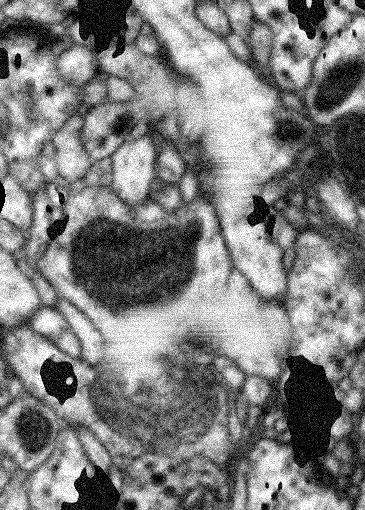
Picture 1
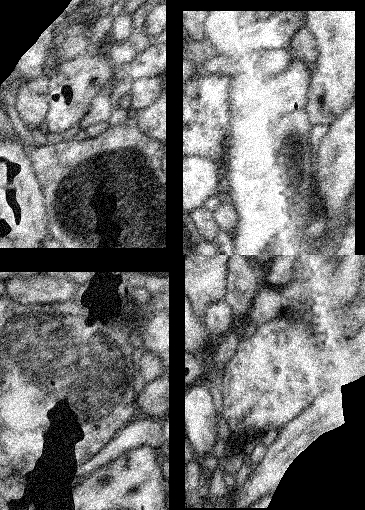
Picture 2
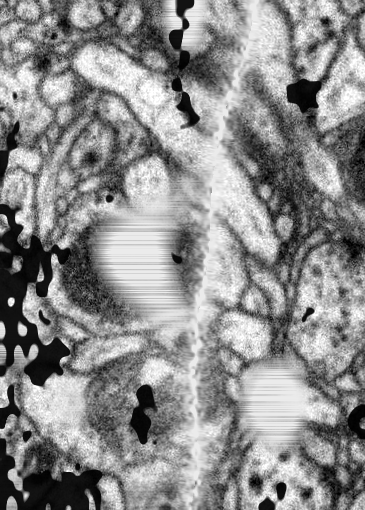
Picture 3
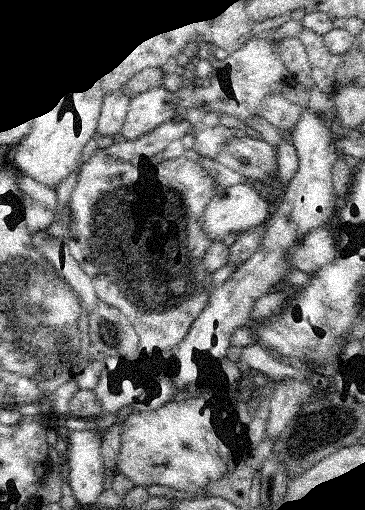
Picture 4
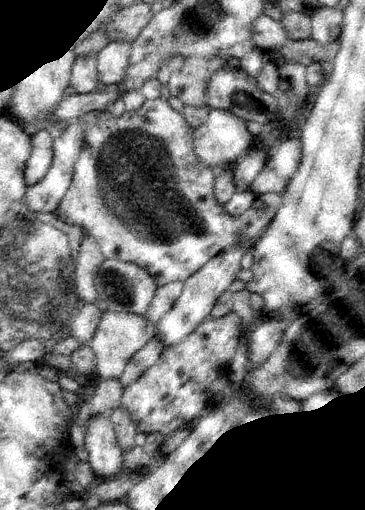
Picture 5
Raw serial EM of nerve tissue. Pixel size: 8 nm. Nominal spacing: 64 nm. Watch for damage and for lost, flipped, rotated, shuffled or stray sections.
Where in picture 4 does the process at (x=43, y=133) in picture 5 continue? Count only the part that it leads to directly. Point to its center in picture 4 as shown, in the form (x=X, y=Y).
(x=39, y=203)

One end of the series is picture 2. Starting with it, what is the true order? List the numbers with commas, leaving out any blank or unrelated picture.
2, 3, 4, 1, 5

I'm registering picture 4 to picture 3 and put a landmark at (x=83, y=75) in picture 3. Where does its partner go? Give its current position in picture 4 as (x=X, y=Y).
(x=297, y=125)

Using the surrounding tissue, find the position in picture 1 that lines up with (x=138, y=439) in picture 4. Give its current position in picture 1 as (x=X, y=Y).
(x=309, y=353)

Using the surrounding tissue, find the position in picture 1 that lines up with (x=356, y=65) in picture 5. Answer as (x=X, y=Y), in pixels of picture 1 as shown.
(x=154, y=1)

